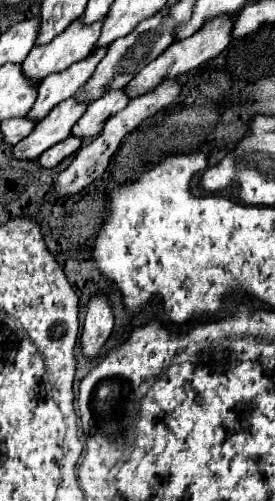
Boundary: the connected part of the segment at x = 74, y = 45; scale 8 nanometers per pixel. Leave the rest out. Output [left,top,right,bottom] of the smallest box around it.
[22,19,102,81]

